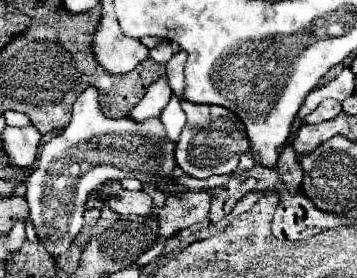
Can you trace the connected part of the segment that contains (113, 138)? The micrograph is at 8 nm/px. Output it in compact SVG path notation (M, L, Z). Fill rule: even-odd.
M86 89L78 101L74 103L72 109L72 121L70 125L64 129L62 135L50 139L40 155L38 155L38 167L32 171L32 175L28 177L28 191L26 191L26 201L30 205L30 217L32 223L36 227L36 233L40 237L40 241L46 245L48 253L64 253L68 251L70 243L74 241L74 237L78 235L78 231L82 229L84 223L84 203L88 199L88 195L98 189L100 185L104 185L108 179L120 179L120 177L132 177L138 179L142 183L152 183L156 189L168 193L168 195L182 195L184 191L174 183L174 141L170 141L166 137L164 125L160 119L146 119L146 121L134 121L130 117L124 119L108 119L102 115L100 109L100 101L98 101L98 91L94 89Z

